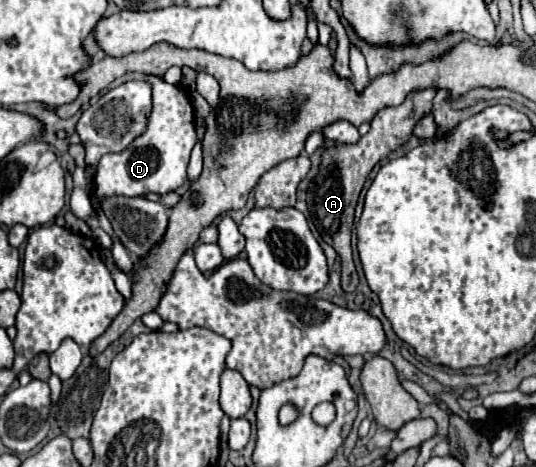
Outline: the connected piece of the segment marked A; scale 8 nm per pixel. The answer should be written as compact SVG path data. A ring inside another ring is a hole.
M436 88L414 90L414 92L408 94L408 98L402 104L382 108L374 116L370 132L366 136L362 136L356 144L352 144L352 146L350 144L334 144L334 146L322 150L320 168L318 168L318 174L314 176L314 180L308 186L306 204L308 204L310 220L318 228L322 240L328 242L330 246L334 246L334 250L340 256L344 292L354 292L354 288L358 284L358 274L356 274L356 268L354 268L352 248L350 248L350 234L352 234L354 208L356 208L360 190L362 190L368 174L372 172L372 168L382 158L386 158L392 150L402 146L410 138L416 122L430 112L434 94L436 94Z

